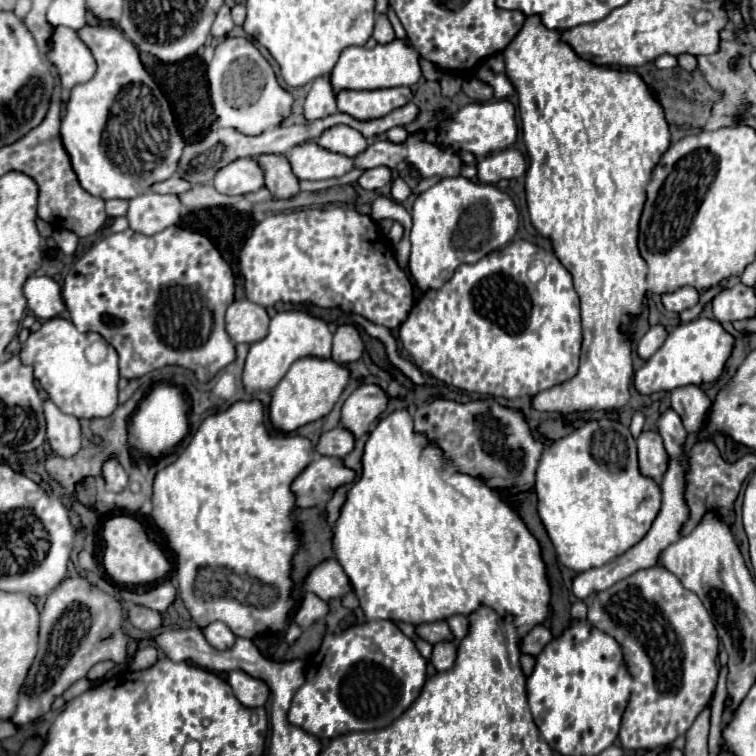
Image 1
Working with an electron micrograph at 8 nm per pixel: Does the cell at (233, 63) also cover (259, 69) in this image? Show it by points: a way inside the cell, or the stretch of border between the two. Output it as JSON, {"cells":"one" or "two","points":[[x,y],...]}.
{"cells":"one","points":[[246,66]]}

